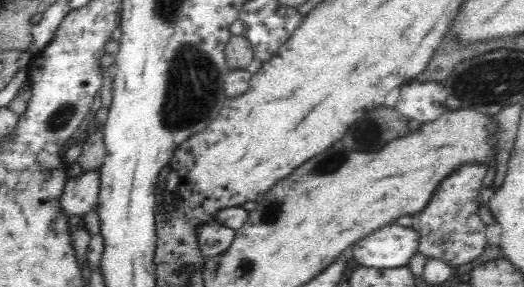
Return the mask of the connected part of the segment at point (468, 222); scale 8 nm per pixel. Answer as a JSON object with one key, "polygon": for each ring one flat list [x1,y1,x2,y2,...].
{"polygon":[[467,164,455,170,455,174,447,176,437,192,433,194,431,202,414,215,399,217,395,224,412,228,419,233,417,252,427,259,444,260,449,266,457,267,461,264,473,262,483,254,488,245,485,239,485,225,477,215,477,194,481,190,487,166,485,164]]}

